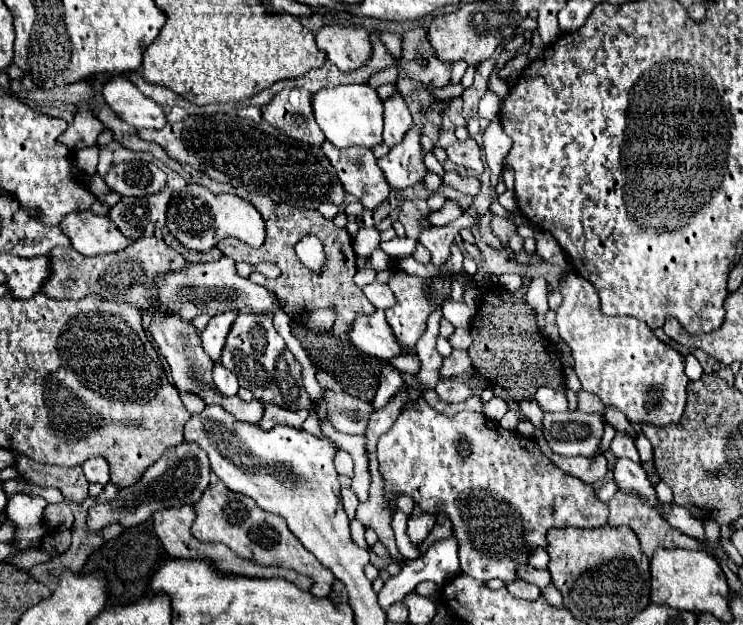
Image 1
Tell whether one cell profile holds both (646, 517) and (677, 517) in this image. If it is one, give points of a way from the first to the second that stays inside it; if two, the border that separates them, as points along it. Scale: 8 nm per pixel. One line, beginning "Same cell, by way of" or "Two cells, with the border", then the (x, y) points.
Two cells, with the border (660, 510), (664, 519), (673, 528), (692, 536), (694, 539), (700, 540), (704, 544)

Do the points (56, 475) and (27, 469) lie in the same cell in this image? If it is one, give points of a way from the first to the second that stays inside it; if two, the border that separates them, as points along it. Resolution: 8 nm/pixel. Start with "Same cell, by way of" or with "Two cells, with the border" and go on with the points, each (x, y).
Same cell, by way of (42, 474)

